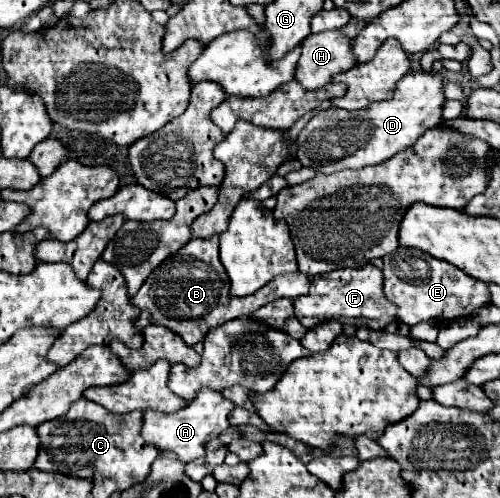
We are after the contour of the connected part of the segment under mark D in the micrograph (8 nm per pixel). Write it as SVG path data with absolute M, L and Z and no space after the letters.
M411 72L403 76L391 100L371 102L361 110L347 112L343 108L327 108L317 112L295 140L297 158L303 168L313 168L321 174L333 174L345 168L365 168L389 160L401 150L407 150L425 130L435 128L441 118L445 96L441 74Z

